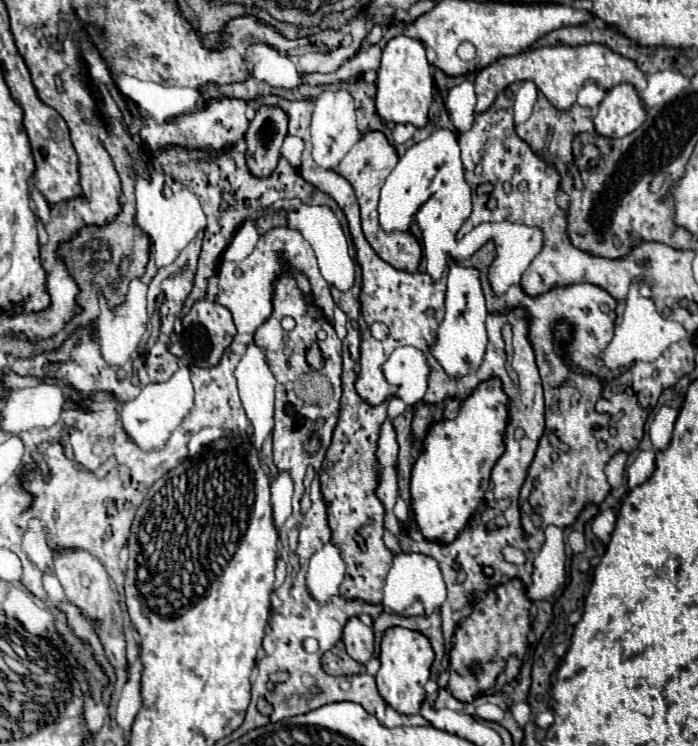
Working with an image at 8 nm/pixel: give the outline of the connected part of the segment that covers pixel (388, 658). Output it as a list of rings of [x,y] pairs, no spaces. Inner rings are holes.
[[[393,627],[385,633],[381,641],[381,669],[377,673],[377,689],[379,695],[385,699],[387,705],[391,705],[401,715],[417,715],[421,711],[421,703],[425,701],[425,683],[431,675],[433,665],[433,649],[425,635]]]

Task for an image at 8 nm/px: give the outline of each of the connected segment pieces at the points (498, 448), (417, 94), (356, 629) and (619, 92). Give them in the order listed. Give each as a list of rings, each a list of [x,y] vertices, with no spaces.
[[[491,379],[481,383],[459,407],[459,413],[453,421],[439,421],[431,427],[423,445],[425,451],[419,455],[413,475],[411,475],[411,509],[415,513],[415,523],[425,539],[435,541],[439,545],[453,543],[453,539],[467,527],[471,515],[483,501],[489,481],[491,469],[495,461],[503,453],[503,431],[507,425],[507,395],[501,389],[499,379]]]
[[[405,35],[391,39],[383,49],[381,69],[375,87],[377,87],[375,109],[385,123],[403,123],[403,125],[411,123],[415,127],[425,127],[427,113],[433,101],[433,75],[431,65],[425,59],[423,43]]]
[[[349,619],[343,631],[343,643],[347,647],[349,657],[357,663],[367,665],[375,657],[375,639],[371,627],[363,625],[361,619]]]
[[[623,83],[607,91],[605,99],[599,105],[597,115],[593,117],[595,131],[603,137],[619,139],[633,133],[645,121],[645,107],[637,91]]]

